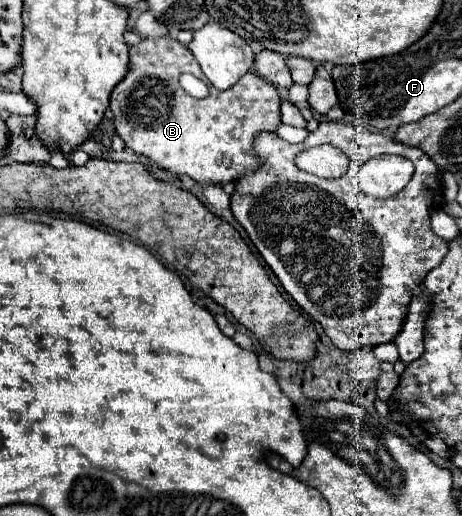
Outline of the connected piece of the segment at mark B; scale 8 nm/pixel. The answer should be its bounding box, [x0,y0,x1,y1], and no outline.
[110,36,280,184]

